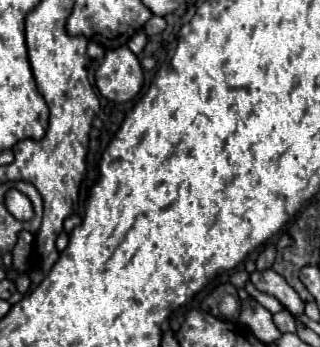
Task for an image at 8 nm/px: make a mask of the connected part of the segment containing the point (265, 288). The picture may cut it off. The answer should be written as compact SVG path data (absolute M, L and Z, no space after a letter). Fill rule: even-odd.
M272 268L270 270L262 270L262 272L252 272L250 274L250 280L252 284L260 290L260 292L266 292L270 296L276 296L286 308L288 312L292 314L302 314L304 312L304 304L302 300L298 298L298 294L288 286L288 282L278 274L274 272Z

